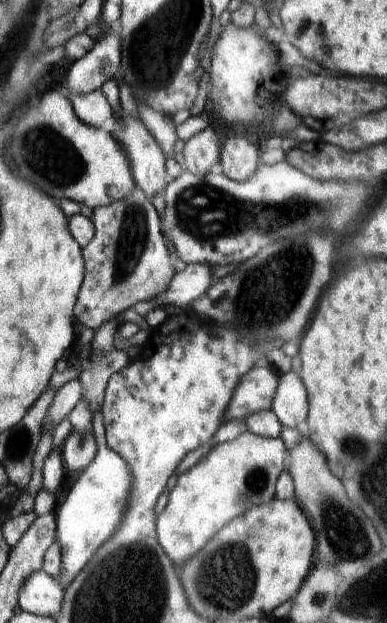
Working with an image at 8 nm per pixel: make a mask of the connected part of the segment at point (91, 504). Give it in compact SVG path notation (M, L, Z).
M101 409L93 412L93 435L97 451L92 462L74 478L64 502L55 511L57 540L61 546L63 574L60 584L66 588L82 571L92 555L118 532L125 514L129 512L133 474L131 466L107 444Z

